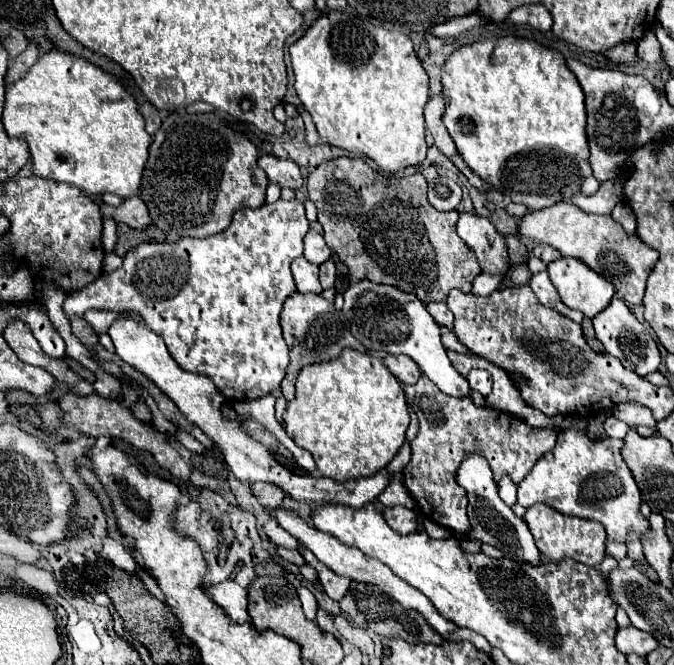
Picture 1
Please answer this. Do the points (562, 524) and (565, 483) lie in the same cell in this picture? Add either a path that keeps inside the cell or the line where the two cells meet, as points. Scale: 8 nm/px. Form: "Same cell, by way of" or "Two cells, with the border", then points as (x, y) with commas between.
Two cells, with the border (526, 508), (546, 503), (550, 508), (556, 509), (559, 513), (598, 521), (606, 529), (608, 540)

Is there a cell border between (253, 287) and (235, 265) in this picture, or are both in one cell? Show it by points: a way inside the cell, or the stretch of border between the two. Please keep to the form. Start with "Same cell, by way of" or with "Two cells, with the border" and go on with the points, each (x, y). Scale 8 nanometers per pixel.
Same cell, by way of (240, 270)

